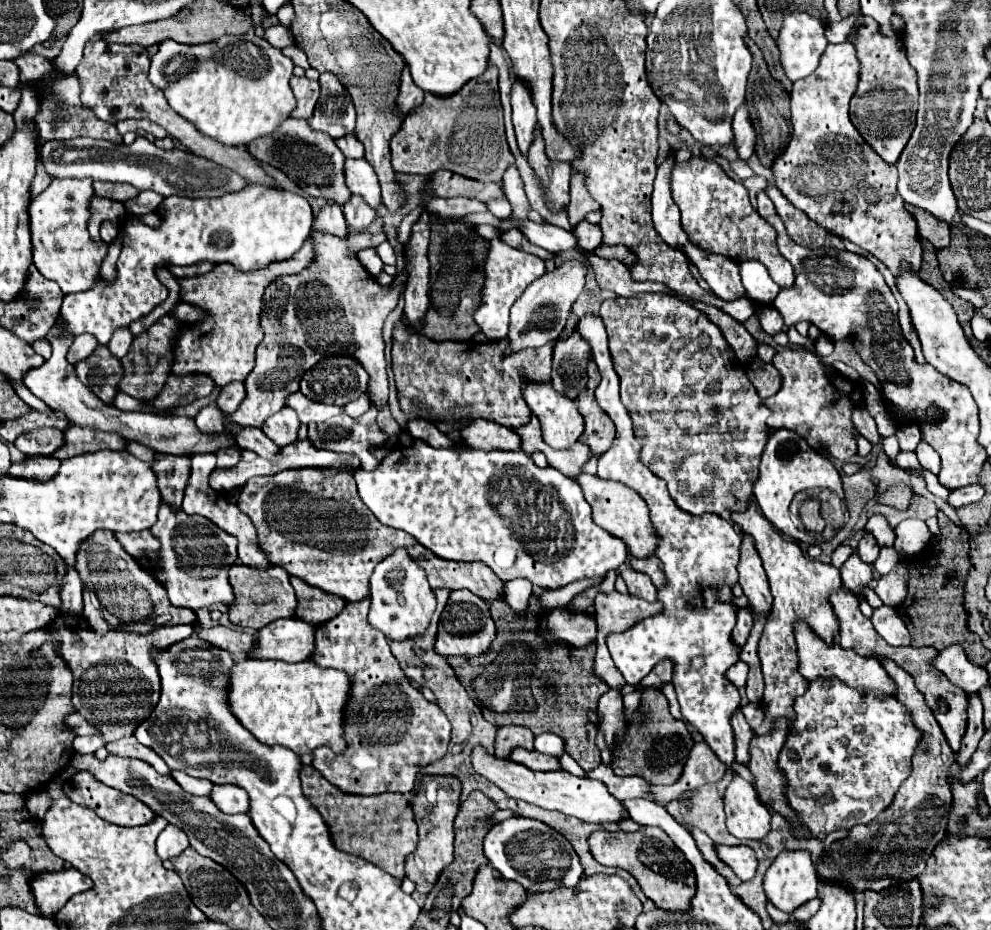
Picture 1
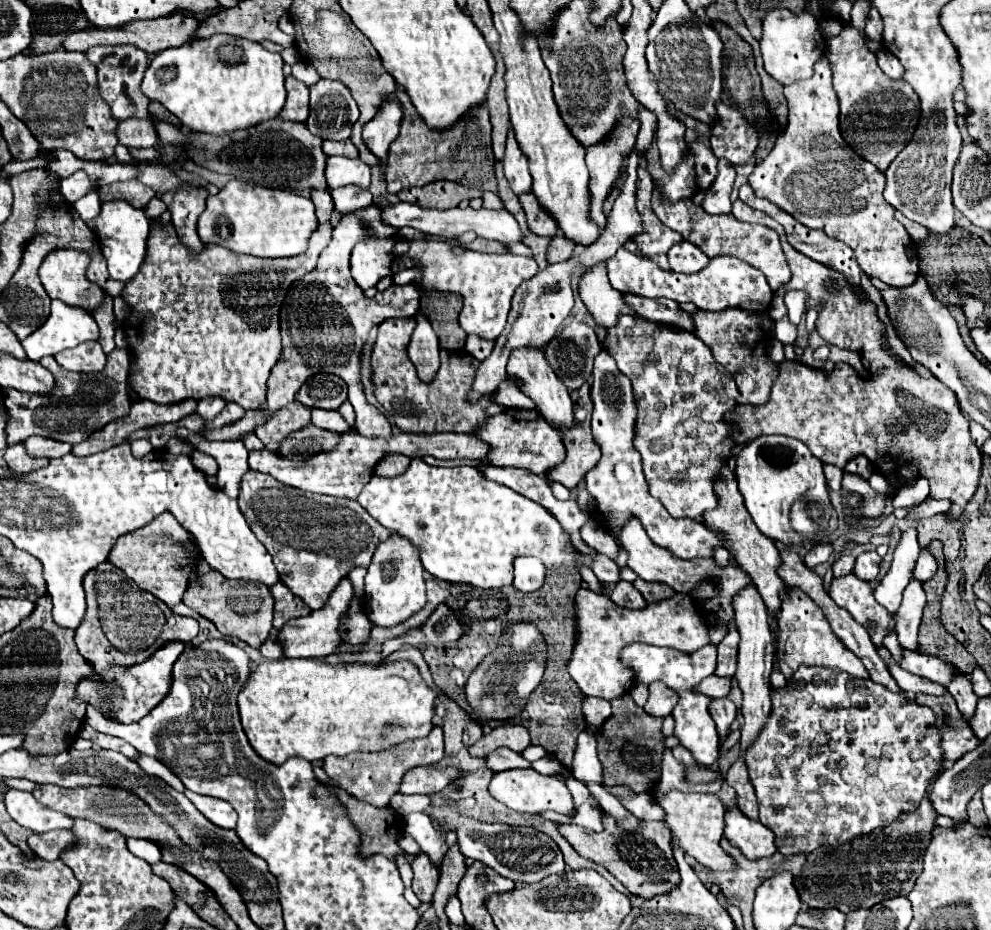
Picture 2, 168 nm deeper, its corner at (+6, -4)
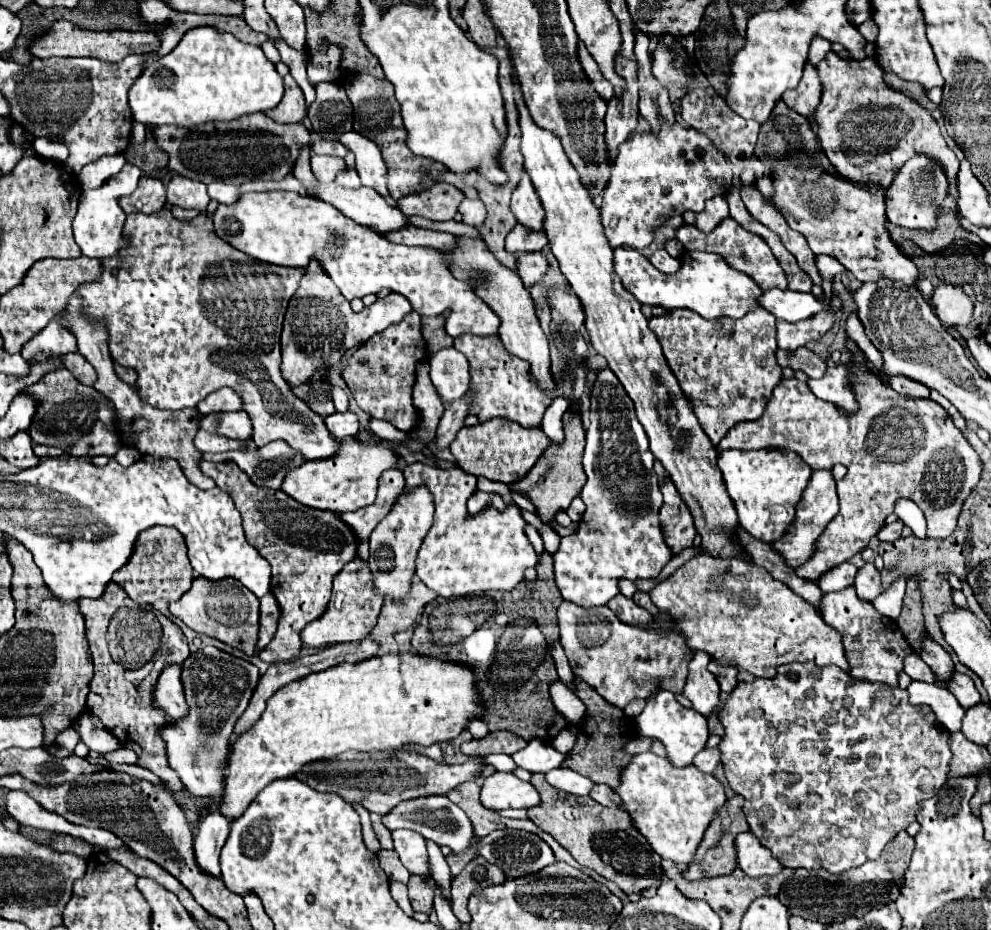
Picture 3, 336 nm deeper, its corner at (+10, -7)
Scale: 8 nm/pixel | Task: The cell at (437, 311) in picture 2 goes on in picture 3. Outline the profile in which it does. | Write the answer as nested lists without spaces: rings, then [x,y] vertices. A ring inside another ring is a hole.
[[[445,314],[435,316],[435,318],[423,318],[421,320],[421,334],[427,344],[427,352],[435,354],[441,348],[453,346],[453,338],[445,332]]]

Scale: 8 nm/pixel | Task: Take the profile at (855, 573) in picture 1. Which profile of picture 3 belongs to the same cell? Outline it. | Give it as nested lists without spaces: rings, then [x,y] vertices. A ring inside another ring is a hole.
[[[853,586],[839,590],[839,592],[823,594],[819,608],[821,608],[823,620],[829,626],[833,626],[843,638],[845,656],[851,666],[849,674],[853,678],[865,678],[869,682],[881,682],[881,684],[889,684],[895,688],[897,674],[903,670],[903,658],[905,654],[911,652],[905,636],[897,628],[897,622],[881,616],[865,600],[859,600]]]

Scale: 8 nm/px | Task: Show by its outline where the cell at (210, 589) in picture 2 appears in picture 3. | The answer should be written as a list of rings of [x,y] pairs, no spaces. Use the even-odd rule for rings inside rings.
[[[195,578],[191,588],[177,600],[169,602],[169,610],[173,616],[181,618],[189,628],[199,634],[207,634],[219,638],[221,642],[239,648],[247,656],[257,652],[257,638],[259,638],[259,598],[253,596],[251,590],[243,588],[241,584],[231,584],[231,580],[207,580]]]

